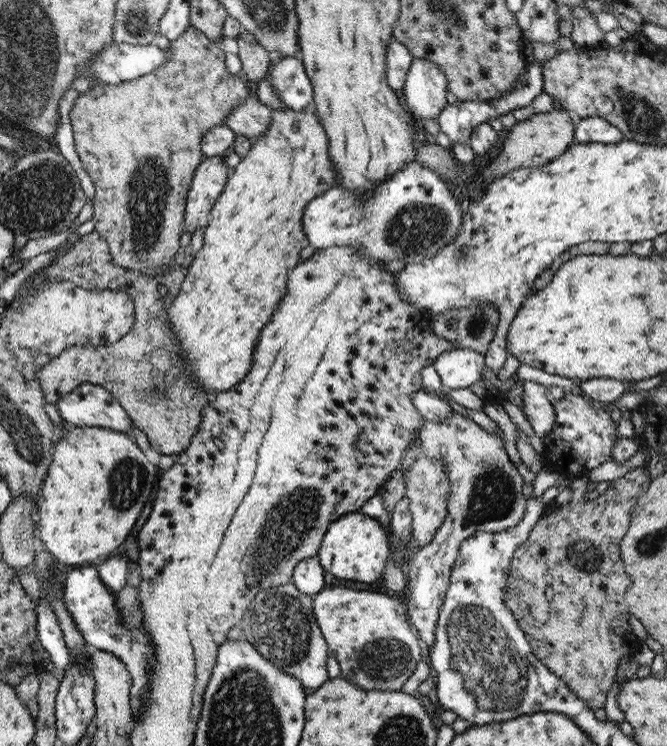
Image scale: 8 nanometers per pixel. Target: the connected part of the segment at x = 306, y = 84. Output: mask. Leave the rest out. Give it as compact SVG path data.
M297 57L276 59L270 69L270 86L288 109L307 110L313 103L313 86Z

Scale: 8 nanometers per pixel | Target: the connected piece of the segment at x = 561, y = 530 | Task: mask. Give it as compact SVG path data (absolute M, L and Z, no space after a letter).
M637 467L613 480L602 495L590 500L586 498L588 473L572 479L572 499L564 505L554 505L542 515L528 539L515 548L510 571L506 571L504 604L518 620L533 654L592 710L605 708L606 697L616 680L620 662L640 650L640 640L632 634L628 624L630 609L624 604L622 596L630 586L630 578L622 568L620 543L628 531L634 505L651 482L648 467Z

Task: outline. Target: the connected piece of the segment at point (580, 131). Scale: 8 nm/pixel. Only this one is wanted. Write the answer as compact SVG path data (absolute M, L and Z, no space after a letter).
M598 116L583 118L575 127L574 143L614 144L623 139L623 134L613 124Z

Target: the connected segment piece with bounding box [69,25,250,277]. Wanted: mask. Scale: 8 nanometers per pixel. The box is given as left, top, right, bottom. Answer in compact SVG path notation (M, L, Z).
M190 25L186 28L186 32L180 36L180 40L172 45L170 49L170 59L158 70L150 71L150 73L138 77L132 81L126 81L120 84L96 84L88 92L82 93L74 102L69 113L74 136L74 144L76 153L83 162L82 167L92 179L94 188L93 199L93 216L92 221L96 225L97 231L106 243L109 244L109 252L112 254L113 263L118 266L132 270L140 271L144 275L150 277L158 277L164 273L164 269L170 267L170 263L174 262L177 254L181 250L181 236L184 234L185 223L185 206L191 183L197 167L203 163L204 155L201 149L201 142L206 131L217 127L218 125L226 124L226 117L232 113L233 107L238 107L238 103L242 99L250 97L250 90L244 83L244 77L241 74L230 74L225 65L225 52L216 45L216 41L210 40L204 36L198 28Z

